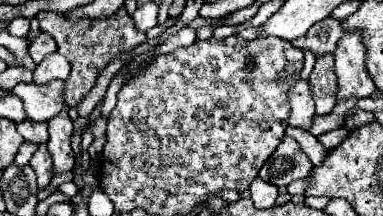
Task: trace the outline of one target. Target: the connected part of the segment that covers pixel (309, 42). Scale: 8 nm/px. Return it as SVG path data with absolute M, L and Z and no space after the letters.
M326 18L324 22L318 22L316 26L312 26L312 30L308 30L306 36L292 40L292 44L296 48L310 50L314 56L324 56L324 54L332 54L336 50L336 44L342 38L342 34L344 34L344 30L340 26L340 20Z

